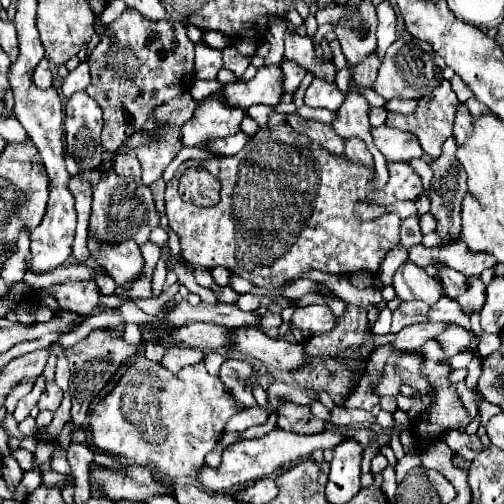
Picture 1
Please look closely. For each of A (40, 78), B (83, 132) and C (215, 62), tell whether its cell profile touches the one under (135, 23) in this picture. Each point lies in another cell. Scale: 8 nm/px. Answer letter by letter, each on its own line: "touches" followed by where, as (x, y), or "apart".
A: apart
B: touches (102, 117)
C: touches (193, 61)

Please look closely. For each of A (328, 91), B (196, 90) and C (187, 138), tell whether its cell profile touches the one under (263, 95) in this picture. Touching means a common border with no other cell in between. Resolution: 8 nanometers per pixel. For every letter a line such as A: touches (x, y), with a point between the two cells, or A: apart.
A: apart
B: touches (218, 89)
C: touches (229, 105)

